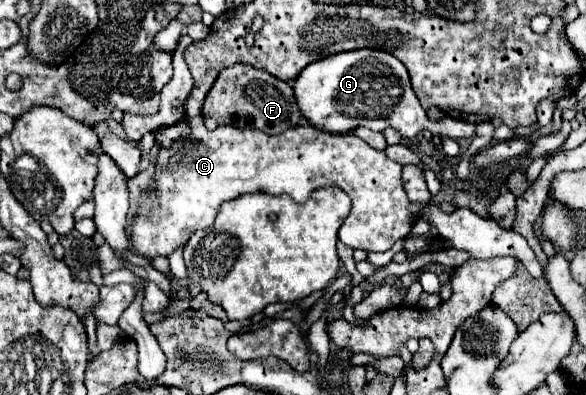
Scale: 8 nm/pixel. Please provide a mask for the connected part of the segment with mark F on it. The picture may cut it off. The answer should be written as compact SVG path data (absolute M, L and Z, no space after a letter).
M246 64L228 66L218 74L214 86L204 100L202 116L208 130L230 124L236 128L258 128L266 134L280 134L302 120L292 96L292 86L268 74L266 70L256 70L254 66Z

